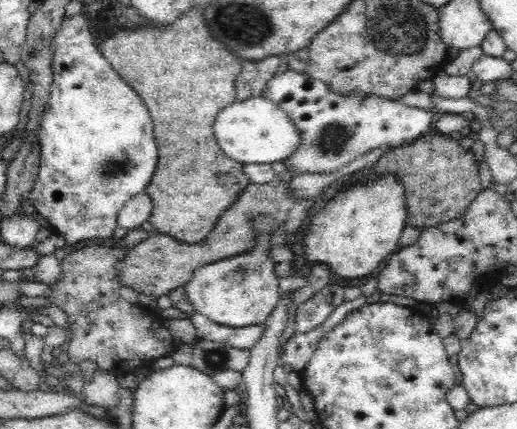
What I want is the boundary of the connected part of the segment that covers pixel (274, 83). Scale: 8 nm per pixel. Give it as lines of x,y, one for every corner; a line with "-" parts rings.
289,68
283,73
274,74
274,77
272,77
272,79
270,79
268,83
266,83
266,87
262,89
262,96
270,99
271,102
276,103
276,105
284,109
284,111
286,111
286,114
288,114
288,117
290,117
290,120
294,122
294,126
296,126
296,128
300,130
300,147
298,147
298,151
294,151
294,153
290,155
290,157
288,157
286,161
284,161
284,163
286,163
288,166
293,166
294,171
298,173
296,175
302,175
307,171
309,171
311,174
320,172
322,172
322,174
327,174
329,172
338,170
343,166
346,166
346,164
353,159
356,159
356,157
360,157
364,155
364,153
368,153
368,151
376,149
376,147
387,146
394,148
403,145
404,143
410,143
423,134
426,134
426,131
428,131
428,129
430,129
430,125
432,125
433,113
428,109
410,107
402,104
400,100
384,99
383,97
376,97
375,95
366,95
366,97
361,95
361,93
352,93
352,95
334,95
333,91
330,91
329,87
325,83
318,81
317,79
308,77
307,75
304,75
303,72
292,70

